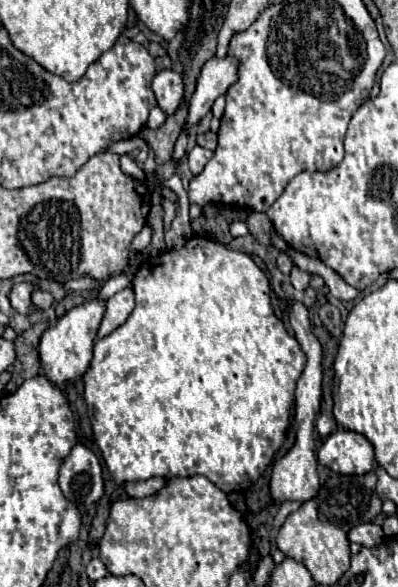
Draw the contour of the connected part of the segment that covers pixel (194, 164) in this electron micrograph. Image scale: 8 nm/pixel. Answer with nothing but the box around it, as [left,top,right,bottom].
[188,146,212,176]

